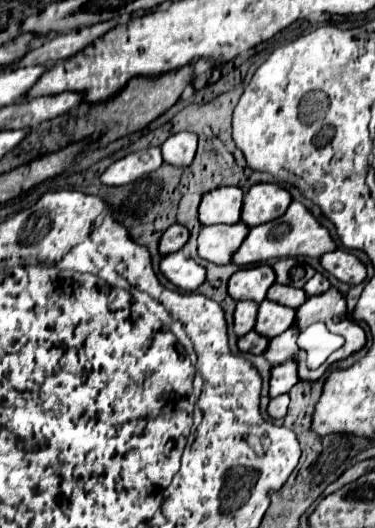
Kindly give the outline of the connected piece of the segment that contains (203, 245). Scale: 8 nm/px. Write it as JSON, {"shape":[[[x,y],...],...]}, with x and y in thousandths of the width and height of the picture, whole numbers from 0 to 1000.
{"shape":[[[653,422],[541,430],[525,449],[531,487],[573,502],[605,502],[627,472],[637,472],[648,453],[659,449],[659,438],[664,430]]]}

